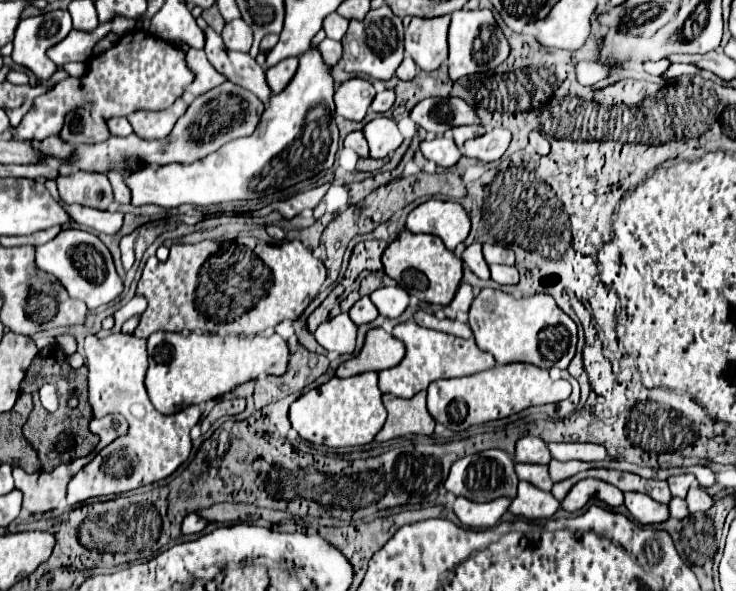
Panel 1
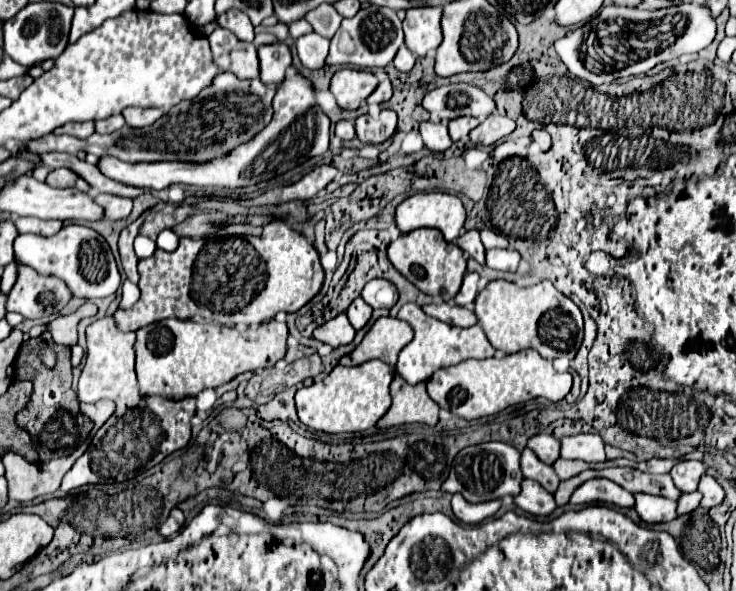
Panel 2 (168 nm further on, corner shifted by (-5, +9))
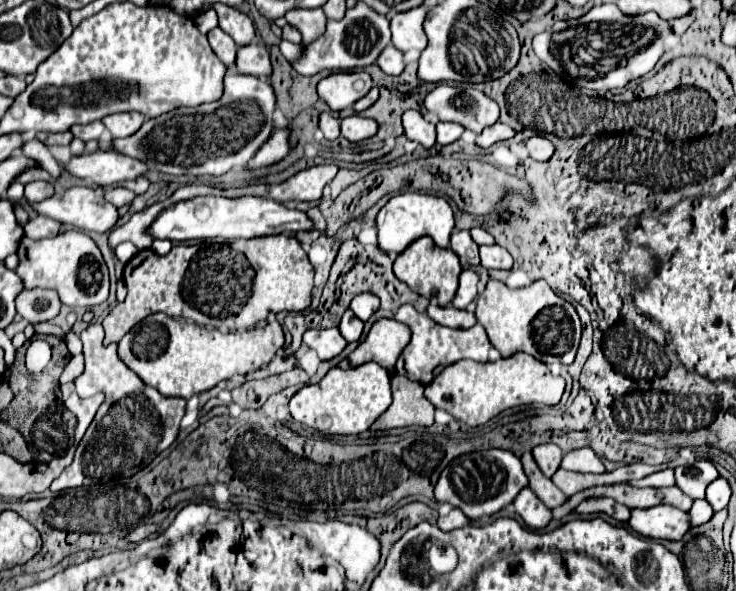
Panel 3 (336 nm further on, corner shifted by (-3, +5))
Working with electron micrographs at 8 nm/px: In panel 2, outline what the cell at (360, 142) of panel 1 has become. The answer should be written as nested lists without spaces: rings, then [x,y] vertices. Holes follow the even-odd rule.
[[[339,120],[339,122],[335,124],[335,136],[339,136],[341,140],[351,140],[351,138],[355,138],[353,122],[349,122],[349,120]]]

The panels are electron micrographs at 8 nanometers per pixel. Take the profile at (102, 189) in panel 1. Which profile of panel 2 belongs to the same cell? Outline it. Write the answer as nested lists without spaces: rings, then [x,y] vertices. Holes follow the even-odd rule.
[[[57,168],[57,170],[51,170],[47,180],[45,180],[49,186],[53,188],[69,188],[69,186],[77,186],[79,190],[87,192],[89,190],[89,184],[85,180],[81,180],[75,172],[71,172],[69,168]]]

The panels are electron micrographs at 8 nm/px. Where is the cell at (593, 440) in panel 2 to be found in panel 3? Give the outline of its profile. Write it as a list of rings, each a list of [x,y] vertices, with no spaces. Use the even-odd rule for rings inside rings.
[[[577,448],[577,450],[571,450],[563,456],[563,462],[561,462],[561,468],[565,470],[573,470],[573,472],[605,472],[605,466],[601,462],[601,458],[589,448]]]

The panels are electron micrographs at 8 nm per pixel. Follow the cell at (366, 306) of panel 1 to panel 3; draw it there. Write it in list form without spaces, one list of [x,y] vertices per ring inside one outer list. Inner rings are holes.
[[[345,310],[343,318],[341,318],[341,324],[339,324],[339,330],[343,334],[343,338],[347,342],[355,342],[361,338],[361,332],[363,332],[363,322],[349,310]]]

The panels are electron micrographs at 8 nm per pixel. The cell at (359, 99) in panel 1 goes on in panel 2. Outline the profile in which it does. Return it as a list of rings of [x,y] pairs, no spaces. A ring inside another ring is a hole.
[[[337,70],[331,78],[329,90],[333,92],[337,104],[345,110],[357,110],[361,102],[377,88],[375,74],[367,70]]]

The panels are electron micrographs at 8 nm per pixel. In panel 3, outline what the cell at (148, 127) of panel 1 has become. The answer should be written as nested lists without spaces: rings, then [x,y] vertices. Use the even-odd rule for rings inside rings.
[[[121,112],[113,116],[105,116],[103,124],[113,134],[113,138],[125,138],[125,136],[135,134],[143,126],[145,120],[147,118],[141,112]]]

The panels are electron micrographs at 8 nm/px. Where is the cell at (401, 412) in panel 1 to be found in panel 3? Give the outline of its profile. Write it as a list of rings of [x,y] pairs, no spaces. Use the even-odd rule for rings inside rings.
[[[395,374],[391,378],[393,390],[393,404],[381,414],[381,420],[375,420],[373,430],[389,430],[389,428],[403,428],[403,426],[431,426],[435,406],[423,396],[423,384],[417,384],[405,376]]]

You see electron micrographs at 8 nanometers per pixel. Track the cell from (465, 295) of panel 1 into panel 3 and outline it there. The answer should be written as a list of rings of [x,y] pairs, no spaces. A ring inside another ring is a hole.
[[[463,270],[461,272],[459,290],[457,290],[457,296],[453,300],[455,308],[467,308],[467,304],[475,300],[475,296],[477,296],[477,282],[479,282],[479,276],[473,270]]]

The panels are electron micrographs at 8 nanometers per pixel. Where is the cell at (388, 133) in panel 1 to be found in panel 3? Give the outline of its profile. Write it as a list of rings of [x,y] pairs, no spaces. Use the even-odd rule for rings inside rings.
[[[349,116],[341,120],[341,136],[345,136],[349,142],[361,142],[371,136],[375,136],[379,130],[377,120],[363,118],[363,116]]]

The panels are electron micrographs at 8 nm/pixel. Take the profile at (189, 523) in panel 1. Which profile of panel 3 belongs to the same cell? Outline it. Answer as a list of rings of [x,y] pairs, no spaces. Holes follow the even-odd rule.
[[[139,524],[135,530],[129,532],[129,542],[143,542],[147,536],[157,534],[157,526],[155,524]]]

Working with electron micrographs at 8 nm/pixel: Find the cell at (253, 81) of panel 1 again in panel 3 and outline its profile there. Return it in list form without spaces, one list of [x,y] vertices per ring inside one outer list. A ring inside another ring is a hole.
[[[215,28],[209,32],[209,44],[213,48],[213,52],[219,56],[219,60],[227,66],[227,68],[235,68],[235,60],[237,60],[237,50],[239,46],[235,44],[235,40],[221,32],[221,28]]]

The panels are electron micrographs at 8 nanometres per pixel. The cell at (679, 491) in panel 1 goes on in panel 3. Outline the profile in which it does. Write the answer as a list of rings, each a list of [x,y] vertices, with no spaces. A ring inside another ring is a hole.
[[[697,460],[691,466],[677,466],[675,468],[675,482],[677,486],[691,498],[705,498],[705,488],[711,484],[719,472],[709,460]]]

